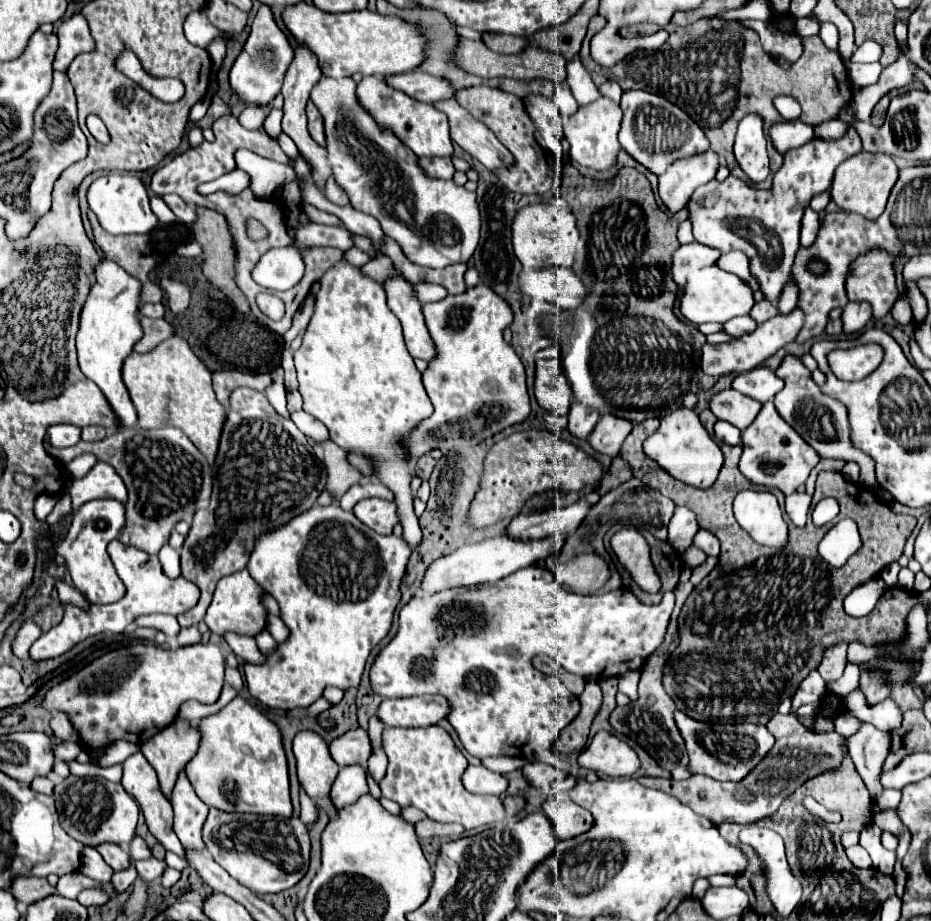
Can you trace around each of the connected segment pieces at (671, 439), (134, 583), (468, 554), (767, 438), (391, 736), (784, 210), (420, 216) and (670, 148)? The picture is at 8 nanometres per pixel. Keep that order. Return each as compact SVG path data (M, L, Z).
M685 406L661 418L659 428L651 436L647 436L647 440L643 442L643 452L653 462L657 462L665 472L669 472L669 476L673 476L675 480L681 480L693 488L703 488L703 490L713 486L723 464L721 448L709 436L699 416L691 408L685 408Z
M111 542L107 546L107 552L109 552L109 556L115 564L115 570L117 570L119 578L123 580L123 584L127 588L125 598L114 604L89 604L89 610L83 610L75 604L63 604L65 616L63 616L61 624L57 628L51 628L49 632L45 632L31 646L31 660L55 658L55 656L67 652L77 642L81 642L81 640L85 640L87 636L93 636L93 634L101 634L101 632L121 634L121 632L125 632L127 624L131 624L133 618L141 616L141 614L161 612L161 614L179 616L179 614L187 612L189 608L193 608L195 602L199 600L199 588L193 582L185 580L183 576L169 578L163 572L163 566L161 566L157 556L149 556L143 550L133 548L133 546L125 546L121 542Z
M553 534L545 540L533 540L533 542L519 542L507 536L495 536L477 544L463 546L455 550L453 554L437 558L425 572L423 582L421 582L421 592L423 594L437 594L441 590L451 590L451 588L471 588L479 584L495 584L497 580L517 572L519 568L531 566L537 560L543 560L551 554L557 554L565 542L565 534Z
M763 402L761 412L757 414L757 420L743 432L743 444L749 448L743 450L739 468L745 472L745 476L759 484L759 486L773 486L779 488L785 496L793 494L799 484L803 484L809 476L809 472L817 466L819 456L813 446L809 446L773 408L773 402Z
M385 728L383 748L389 756L387 774L379 782L385 798L399 806L415 806L435 822L457 822L467 830L505 818L499 796L475 796L463 788L461 774L467 768L467 758L443 728Z
M849 128L849 132L839 140L813 138L805 146L787 150L783 154L783 166L773 176L775 196L771 196L769 190L755 190L735 176L729 176L723 182L713 178L695 190L687 204L695 240L709 248L717 248L723 254L731 250L745 252L759 290L765 294L765 298L777 302L791 276L793 258L799 248L799 226L805 206L809 204L811 196L827 190L833 184L835 168L857 152L861 152L861 140L855 128Z
M323 78L313 90L311 100L323 112L329 166L337 184L349 194L351 206L371 214L379 220L383 232L399 242L405 256L419 266L445 268L455 262L467 262L479 242L479 208L475 202L475 192L467 192L453 180L431 180L417 166L417 156L409 152L391 132L379 130L375 120L359 106L355 96L355 82L351 78Z
M627 90L623 92L621 98L621 110L623 110L623 122L619 132L621 148L657 176L677 158L687 158L709 150L709 140L697 126L697 122L693 122L691 116L687 116L681 108L677 108L663 96L645 90Z

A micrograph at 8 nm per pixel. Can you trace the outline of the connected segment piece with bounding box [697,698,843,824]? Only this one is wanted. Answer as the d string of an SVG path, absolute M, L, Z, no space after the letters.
M784 699L779 703L777 711L781 714L773 714L771 720L767 722L767 730L775 736L775 746L771 752L741 780L741 798L729 798L733 792L727 792L725 798L715 798L707 800L707 808L711 812L697 812L705 818L709 818L713 824L723 824L723 822L735 822L735 824L753 824L761 818L771 816L777 812L781 802L795 792L805 780L827 772L831 768L837 768L841 762L841 740L837 740L837 732L815 732L811 728L805 728L799 724L799 720L788 714L790 712L791 699Z

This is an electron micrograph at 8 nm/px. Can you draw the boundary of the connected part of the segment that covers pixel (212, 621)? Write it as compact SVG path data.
M248 570L235 572L231 576L223 577L223 580L217 584L215 596L211 606L207 608L205 622L213 634L223 636L223 632L237 632L245 636L255 636L265 628L265 608L259 602L259 596L263 594L261 586L251 578Z

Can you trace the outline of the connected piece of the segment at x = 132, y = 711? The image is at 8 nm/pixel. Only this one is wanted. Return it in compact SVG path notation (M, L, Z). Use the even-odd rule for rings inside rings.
M137 642L105 652L67 680L49 688L41 700L41 708L67 714L91 764L99 764L99 756L113 742L127 740L141 744L171 726L185 700L215 702L221 694L223 672L223 654L211 642L179 646L177 650L167 650L153 642Z

